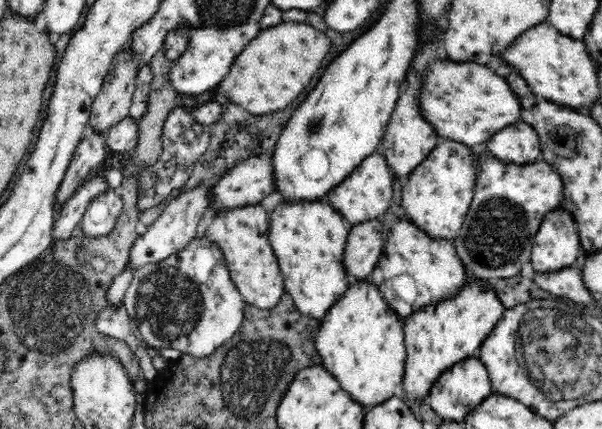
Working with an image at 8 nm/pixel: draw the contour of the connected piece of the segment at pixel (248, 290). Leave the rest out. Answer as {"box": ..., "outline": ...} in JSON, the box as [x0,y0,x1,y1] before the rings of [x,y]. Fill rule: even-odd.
{"box":[204,204,285,309],"outline":[[[256,204],[216,213],[204,233],[204,237],[222,249],[231,280],[244,301],[259,309],[276,306],[285,292],[276,256],[268,242],[268,230],[268,213],[262,205]]]}

